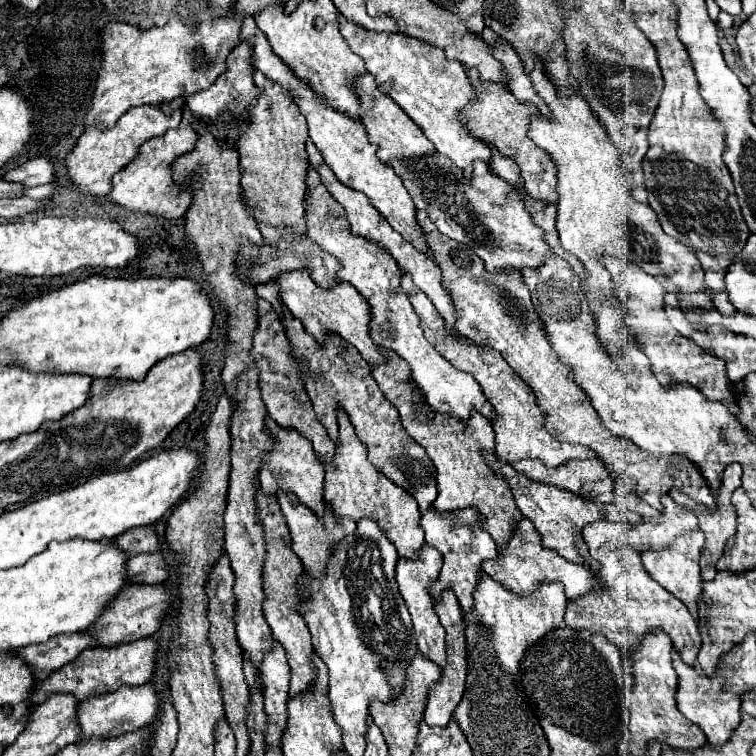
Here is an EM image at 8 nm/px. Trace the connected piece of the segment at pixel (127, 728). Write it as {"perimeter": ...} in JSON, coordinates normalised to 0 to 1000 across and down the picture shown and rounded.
{"perimeter":[[[188,905],[180,910],[164,907],[151,918],[140,918],[140,923],[119,923],[119,929],[103,931],[101,955],[106,960],[103,981],[114,981],[119,976],[153,976],[159,971],[177,968],[193,958],[198,958],[209,944],[209,918],[201,905]]]}

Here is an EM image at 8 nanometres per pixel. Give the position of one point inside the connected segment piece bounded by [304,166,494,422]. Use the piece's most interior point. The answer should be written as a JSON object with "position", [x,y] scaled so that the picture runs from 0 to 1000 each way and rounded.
{"position":[493,360]}

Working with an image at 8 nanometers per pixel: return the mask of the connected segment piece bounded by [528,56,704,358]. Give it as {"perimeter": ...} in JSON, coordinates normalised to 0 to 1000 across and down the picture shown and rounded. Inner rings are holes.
{"perimeter":[[[712,74],[706,77],[706,93],[701,95],[701,106],[704,106],[706,119],[720,130],[720,135],[722,135],[725,143],[728,143],[728,156],[720,156],[720,153],[714,153],[714,151],[701,153],[701,172],[698,172],[698,180],[701,180],[701,183],[704,183],[704,185],[706,185],[720,201],[725,201],[725,206],[730,209],[730,214],[733,214],[733,220],[735,220],[735,225],[738,225],[738,243],[735,243],[735,251],[738,251],[738,294],[735,294],[735,302],[738,302],[738,307],[741,307],[741,320],[743,320],[743,325],[746,325],[751,333],[757,333],[762,341],[767,341],[767,347],[775,352],[775,357],[778,357],[778,362],[780,362],[780,373],[775,373],[775,378],[778,378],[778,399],[780,399],[780,410],[783,410],[783,415],[788,418],[788,429],[791,429],[791,439],[788,439],[788,442],[791,442],[794,452],[796,452],[799,460],[804,463],[807,474],[823,474],[828,463],[820,460],[820,458],[831,458],[831,455],[836,455],[836,458],[844,460],[844,463],[849,463],[849,460],[841,455],[841,447],[839,447],[839,444],[831,444],[831,442],[825,442],[825,439],[820,437],[820,421],[823,421],[823,415],[817,415],[817,407],[815,407],[812,402],[802,399],[802,397],[799,397],[799,399],[791,399],[791,397],[796,397],[796,389],[802,389],[802,384],[807,384],[807,362],[804,362],[802,354],[791,347],[791,336],[831,336],[831,339],[839,339],[841,347],[844,347],[854,360],[865,362],[865,365],[868,365],[868,362],[881,362],[881,365],[886,365],[889,373],[892,373],[897,381],[902,381],[902,386],[926,386],[926,384],[931,384],[931,360],[929,360],[926,349],[921,347],[918,333],[910,331],[907,325],[902,325],[902,320],[886,315],[886,312],[876,304],[876,299],[873,299],[873,294],[870,294],[865,278],[862,278],[857,270],[847,270],[847,267],[841,267],[841,265],[836,262],[836,249],[833,249],[833,243],[831,243],[831,238],[828,238],[828,233],[825,233],[825,228],[823,228],[823,222],[820,222],[820,212],[817,212],[817,201],[815,201],[815,196],[812,196],[812,188],[810,188],[810,183],[802,177],[802,172],[796,169],[796,164],[791,161],[791,156],[786,156],[780,140],[775,140],[775,132],[772,132],[770,127],[765,127],[765,124],[738,127],[738,119],[735,119],[733,108],[725,103],[725,98],[720,95],[720,85],[717,85],[717,79],[714,79]]]}

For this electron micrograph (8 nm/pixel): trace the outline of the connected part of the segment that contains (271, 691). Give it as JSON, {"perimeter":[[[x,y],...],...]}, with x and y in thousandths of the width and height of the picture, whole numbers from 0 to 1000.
{"perimeter":[[[362,847],[360,860],[349,868],[344,878],[344,897],[347,897],[347,921],[349,921],[349,939],[354,944],[352,958],[352,976],[357,984],[373,984],[373,960],[378,958],[378,923],[384,910],[384,884],[378,876],[376,857]]]}

